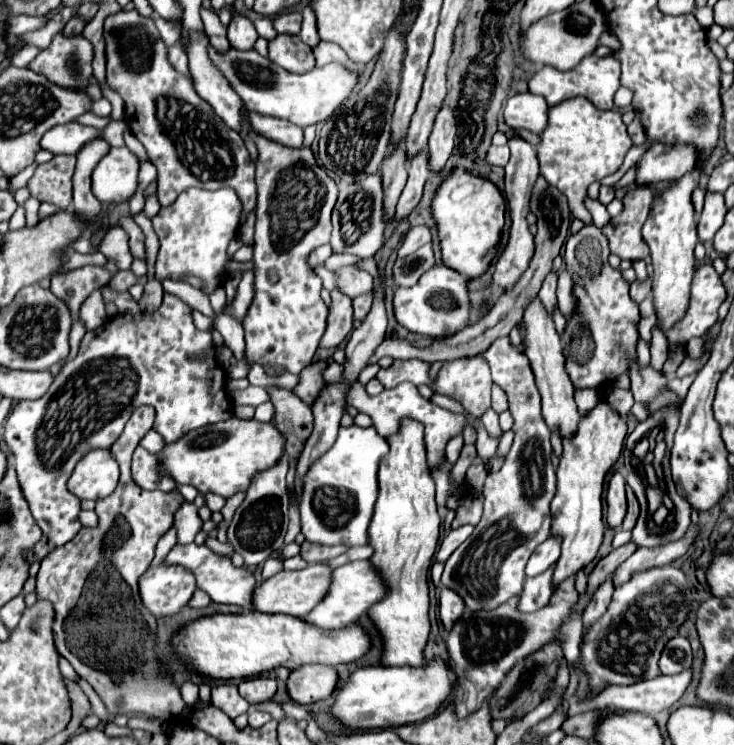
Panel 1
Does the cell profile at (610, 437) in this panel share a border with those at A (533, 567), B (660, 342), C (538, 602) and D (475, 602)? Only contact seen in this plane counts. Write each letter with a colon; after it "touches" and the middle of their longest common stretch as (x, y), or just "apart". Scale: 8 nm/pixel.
A: touches (560, 545)
B: apart
C: touches (553, 575)
D: touches (551, 501)

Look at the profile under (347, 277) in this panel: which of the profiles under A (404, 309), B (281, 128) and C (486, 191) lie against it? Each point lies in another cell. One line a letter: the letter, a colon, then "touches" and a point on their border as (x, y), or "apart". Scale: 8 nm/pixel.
A: apart
B: apart
C: apart

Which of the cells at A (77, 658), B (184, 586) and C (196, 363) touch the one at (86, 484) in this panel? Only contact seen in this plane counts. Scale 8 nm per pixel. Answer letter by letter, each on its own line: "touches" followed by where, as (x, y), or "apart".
A: touches (118, 478)
B: apart
C: touches (74, 468)

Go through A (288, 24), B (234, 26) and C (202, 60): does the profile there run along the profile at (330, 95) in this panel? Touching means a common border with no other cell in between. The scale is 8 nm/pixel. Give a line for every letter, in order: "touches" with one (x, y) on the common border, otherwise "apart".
A: apart
B: touches (242, 49)
C: touches (223, 77)

